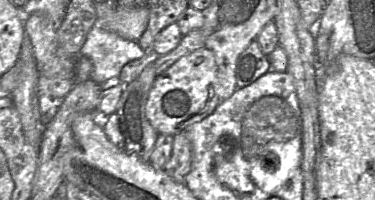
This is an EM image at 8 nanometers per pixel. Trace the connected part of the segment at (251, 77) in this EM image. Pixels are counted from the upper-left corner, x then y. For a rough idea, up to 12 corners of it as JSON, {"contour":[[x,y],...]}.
{"contour":[[256,40],[239,55],[236,83],[243,88],[271,69]]}

